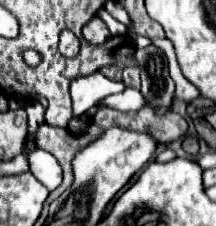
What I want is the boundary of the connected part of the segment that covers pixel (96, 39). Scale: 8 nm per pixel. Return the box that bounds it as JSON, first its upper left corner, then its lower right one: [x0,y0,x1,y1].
[82,16,110,45]

